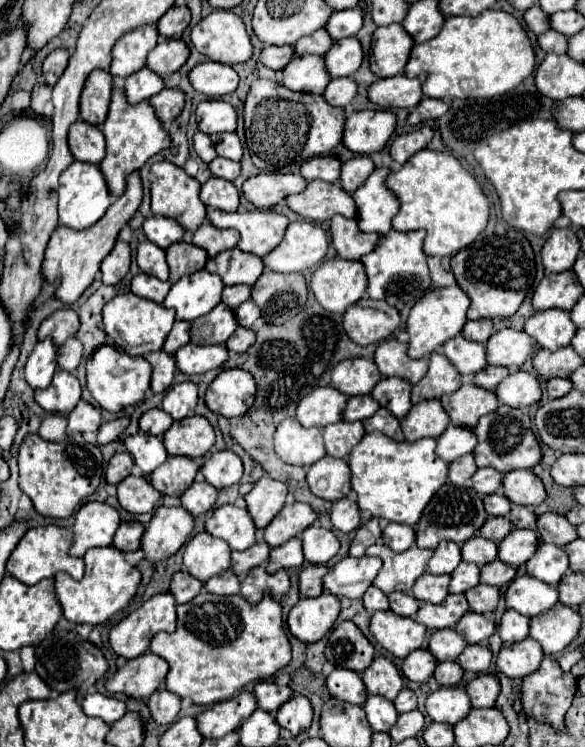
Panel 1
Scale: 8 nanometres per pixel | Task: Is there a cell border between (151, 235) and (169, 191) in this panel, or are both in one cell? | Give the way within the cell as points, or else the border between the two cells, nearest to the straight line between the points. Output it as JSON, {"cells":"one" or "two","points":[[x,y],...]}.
{"cells":"two","points":[[155,215],[162,216],[165,218],[169,217],[170,219],[177,221],[178,225],[181,225],[185,229],[185,232],[187,234]]}

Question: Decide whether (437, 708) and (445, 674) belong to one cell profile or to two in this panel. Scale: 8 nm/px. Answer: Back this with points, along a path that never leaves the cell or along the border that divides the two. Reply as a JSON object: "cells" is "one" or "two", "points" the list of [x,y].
{"cells":"two","points":[[438,686],[453,687],[461,685]]}

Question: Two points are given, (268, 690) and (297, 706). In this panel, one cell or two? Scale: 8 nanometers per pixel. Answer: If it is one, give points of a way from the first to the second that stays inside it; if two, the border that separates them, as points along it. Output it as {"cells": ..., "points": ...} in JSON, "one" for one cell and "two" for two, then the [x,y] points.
{"cells":"two","points":[[275,714],[275,712],[278,711],[278,709],[280,709],[280,707],[282,707],[282,705],[284,705],[286,701],[289,701],[294,695]]}

